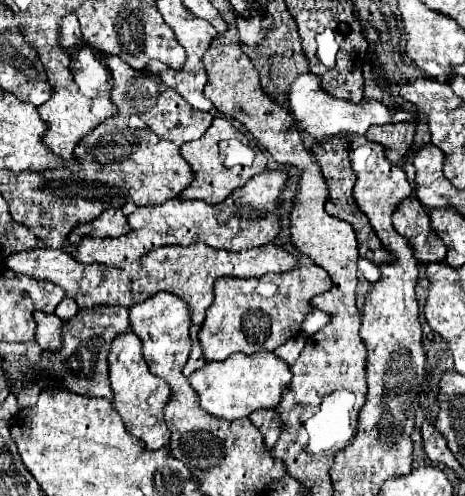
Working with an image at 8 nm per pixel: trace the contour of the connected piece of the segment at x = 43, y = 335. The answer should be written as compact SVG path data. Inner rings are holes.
M35 312L35 322L37 322L35 342L37 342L43 350L57 352L59 348L63 348L63 340L61 340L63 320L61 320L61 318L57 318L55 314Z

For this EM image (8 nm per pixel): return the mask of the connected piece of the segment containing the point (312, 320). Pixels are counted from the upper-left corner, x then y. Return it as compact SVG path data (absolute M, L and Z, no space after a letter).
M321 310L311 312L311 314L305 318L305 322L303 322L301 334L303 334L303 336L311 336L311 334L319 332L319 330L325 326L325 322L327 322L327 320L331 320L331 316L329 316L329 314L325 314L325 312L321 312Z

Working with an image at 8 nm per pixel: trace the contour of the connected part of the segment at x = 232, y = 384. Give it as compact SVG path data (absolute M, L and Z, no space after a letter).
M273 352L263 354L233 354L221 362L207 362L203 368L189 376L191 386L201 398L201 406L213 416L235 420L249 416L257 408L275 408L281 402L281 394L291 380L289 366Z

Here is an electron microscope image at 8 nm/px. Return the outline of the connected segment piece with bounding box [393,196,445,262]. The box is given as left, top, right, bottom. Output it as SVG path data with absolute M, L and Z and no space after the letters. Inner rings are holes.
M405 198L399 204L399 210L393 214L395 230L405 236L419 262L443 262L445 260L445 244L435 234L429 222L427 208L417 198Z

